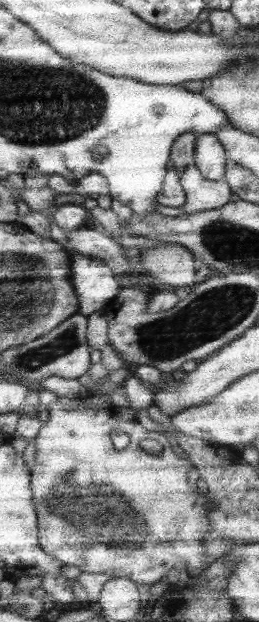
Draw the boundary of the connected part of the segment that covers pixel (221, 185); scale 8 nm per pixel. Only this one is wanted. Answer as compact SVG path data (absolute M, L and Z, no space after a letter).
M197 163L187 165L181 183L187 191L187 203L183 205L187 215L227 207L233 195L233 189L225 181L207 181Z

